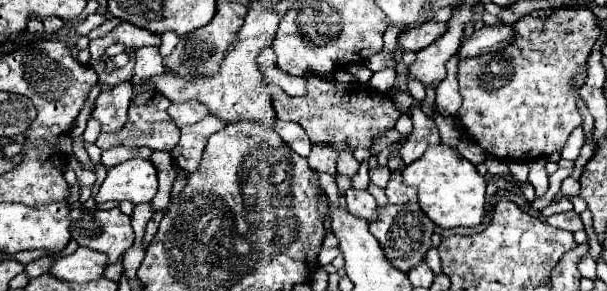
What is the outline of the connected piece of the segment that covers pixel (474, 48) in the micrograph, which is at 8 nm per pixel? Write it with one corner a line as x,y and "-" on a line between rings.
484,25
462,43
462,47
458,49
458,61
472,59
490,51
500,51
502,47
506,47
506,43
510,43
510,39
512,39
510,25
494,25
494,27

